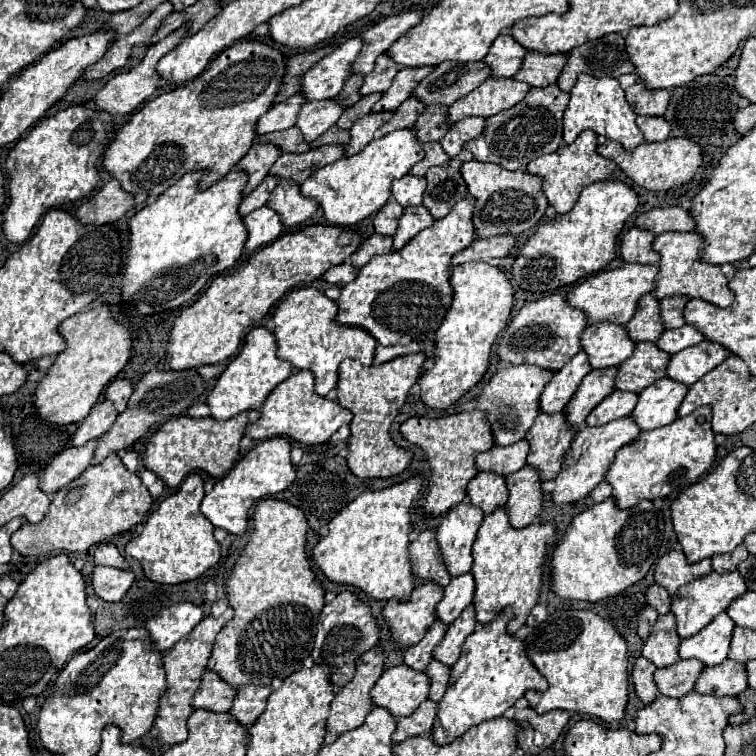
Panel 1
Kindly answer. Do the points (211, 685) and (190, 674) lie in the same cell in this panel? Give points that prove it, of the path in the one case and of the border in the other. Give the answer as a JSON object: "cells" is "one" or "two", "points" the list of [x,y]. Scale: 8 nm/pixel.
{"cells":"two","points":[[194,709],[192,705],[193,696],[196,695],[197,690],[200,688],[201,680],[206,669]]}

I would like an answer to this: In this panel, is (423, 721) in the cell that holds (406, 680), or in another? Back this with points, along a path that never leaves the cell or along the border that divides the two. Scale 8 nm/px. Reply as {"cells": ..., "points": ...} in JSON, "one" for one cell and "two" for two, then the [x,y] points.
{"cells":"two","points":[[397,718],[410,716],[415,710],[417,710],[421,702],[424,702],[428,699]]}

